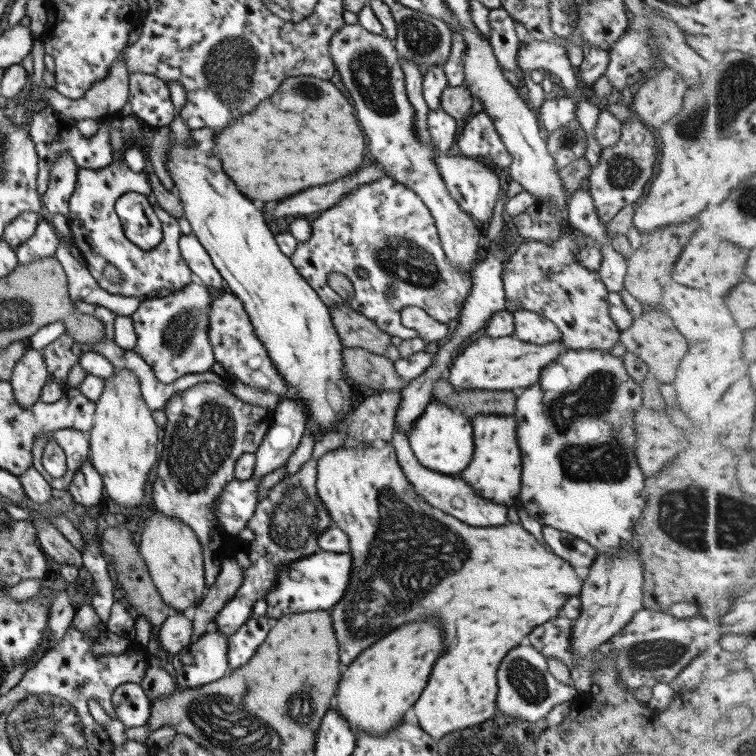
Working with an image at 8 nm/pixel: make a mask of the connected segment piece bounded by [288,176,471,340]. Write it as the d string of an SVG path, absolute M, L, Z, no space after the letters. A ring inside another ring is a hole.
M381 176L373 182L359 184L357 188L349 190L349 194L341 196L334 207L319 212L319 217L311 220L309 226L309 240L298 242L288 258L327 309L345 304L351 311L371 319L383 332L401 340L417 337L412 328L405 328L400 322L399 314L407 306L415 306L443 324L447 324L449 320L459 320L459 312L471 290L470 277L467 273L457 272L456 267L446 262L429 209L421 198L403 183L394 181L389 176ZM356 268L365 270L365 278L357 276ZM332 272L349 279L353 287L351 300L344 302L329 288L326 279ZM387 288L393 290L390 296L386 296Z

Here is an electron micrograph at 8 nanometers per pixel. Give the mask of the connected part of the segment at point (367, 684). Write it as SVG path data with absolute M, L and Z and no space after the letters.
M413 622L391 630L379 642L360 652L341 674L335 696L335 710L349 728L369 737L385 737L400 721L411 704L419 698L429 670L441 650L441 634L433 622Z

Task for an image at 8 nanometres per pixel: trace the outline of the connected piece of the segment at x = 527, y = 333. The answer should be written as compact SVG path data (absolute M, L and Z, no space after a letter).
M509 309L509 312L513 317L514 326L511 336L521 342L542 345L561 340L561 332L547 318L522 309Z

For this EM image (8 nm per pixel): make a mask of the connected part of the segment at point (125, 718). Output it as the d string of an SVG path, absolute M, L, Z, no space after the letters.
M123 683L116 686L110 701L114 718L121 722L125 729L147 723L152 703L139 684Z

